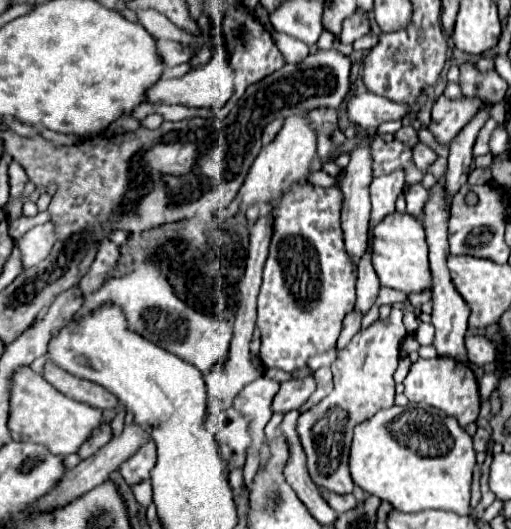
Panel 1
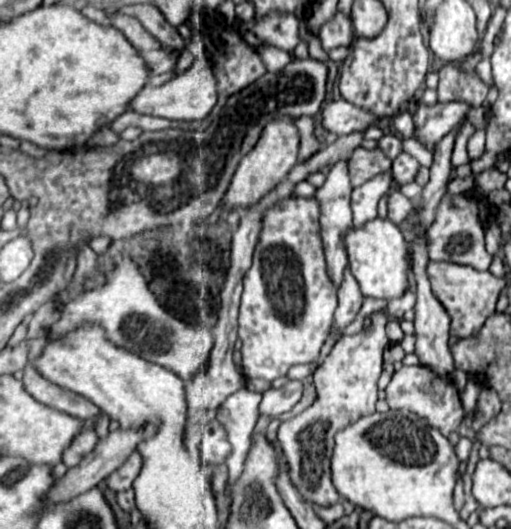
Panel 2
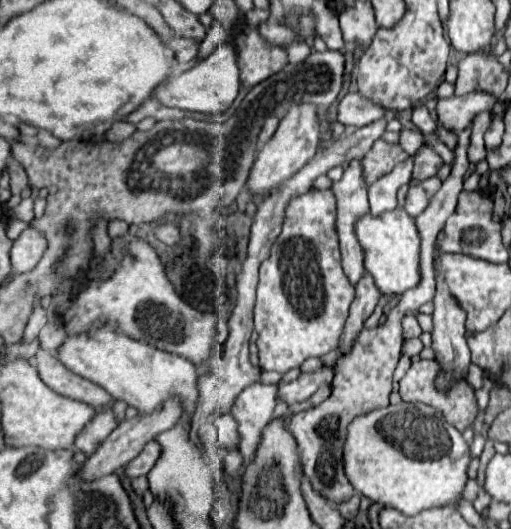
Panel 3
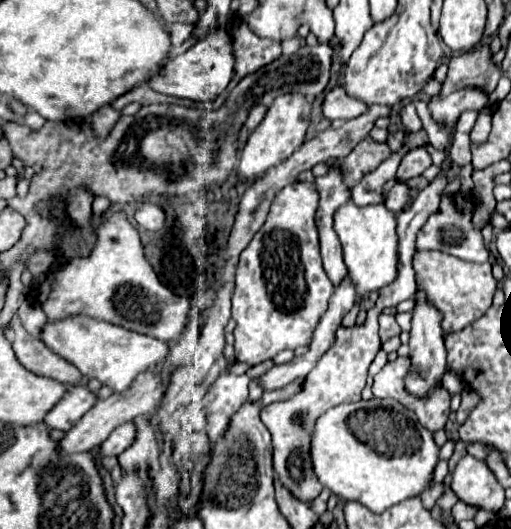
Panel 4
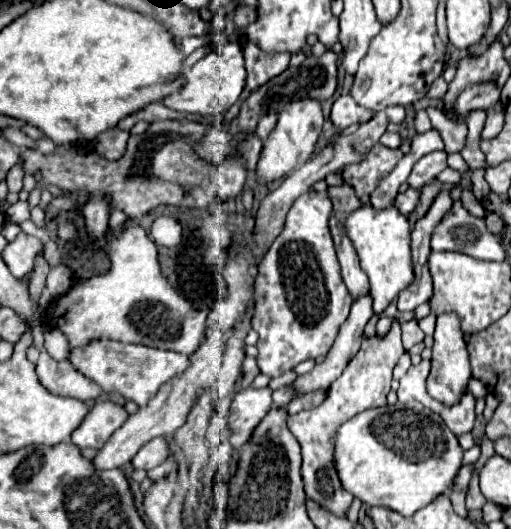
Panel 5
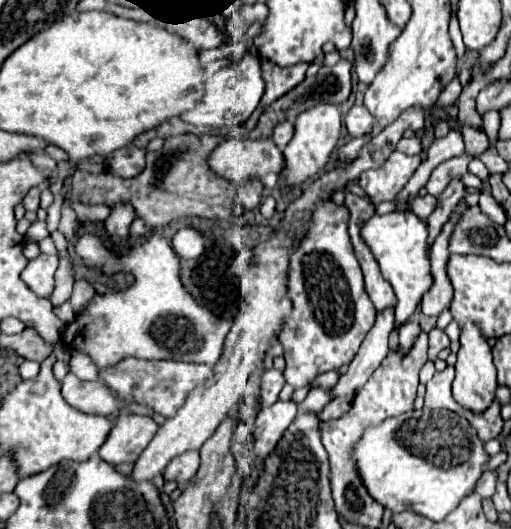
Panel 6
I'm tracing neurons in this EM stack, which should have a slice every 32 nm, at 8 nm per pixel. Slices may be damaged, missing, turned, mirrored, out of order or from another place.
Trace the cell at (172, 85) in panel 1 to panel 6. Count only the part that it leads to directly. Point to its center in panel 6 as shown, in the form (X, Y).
(235, 90)

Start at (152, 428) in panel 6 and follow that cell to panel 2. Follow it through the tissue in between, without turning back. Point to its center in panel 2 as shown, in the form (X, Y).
(87, 443)

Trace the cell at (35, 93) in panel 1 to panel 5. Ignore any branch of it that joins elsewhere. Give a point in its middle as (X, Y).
(74, 67)

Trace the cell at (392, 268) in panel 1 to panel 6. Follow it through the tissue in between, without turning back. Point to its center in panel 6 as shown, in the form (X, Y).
(400, 243)

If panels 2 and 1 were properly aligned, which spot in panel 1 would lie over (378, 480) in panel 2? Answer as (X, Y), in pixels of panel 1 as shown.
(393, 472)

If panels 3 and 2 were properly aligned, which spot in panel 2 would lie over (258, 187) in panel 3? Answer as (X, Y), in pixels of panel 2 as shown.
(239, 196)

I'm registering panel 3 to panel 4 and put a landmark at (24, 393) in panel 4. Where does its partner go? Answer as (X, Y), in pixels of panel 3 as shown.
(50, 415)

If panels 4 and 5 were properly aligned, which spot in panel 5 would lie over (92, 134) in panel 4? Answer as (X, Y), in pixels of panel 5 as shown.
(105, 153)

